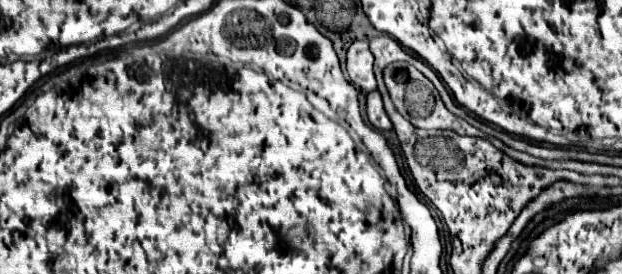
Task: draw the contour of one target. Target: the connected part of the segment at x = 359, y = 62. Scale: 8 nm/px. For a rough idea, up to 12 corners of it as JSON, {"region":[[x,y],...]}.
{"region":[[367,42],[347,48],[348,81],[360,92],[377,88]]}

